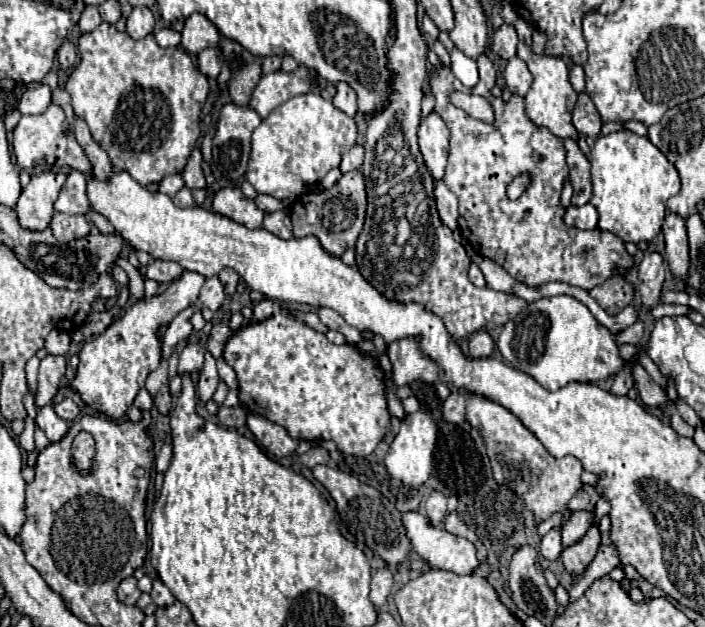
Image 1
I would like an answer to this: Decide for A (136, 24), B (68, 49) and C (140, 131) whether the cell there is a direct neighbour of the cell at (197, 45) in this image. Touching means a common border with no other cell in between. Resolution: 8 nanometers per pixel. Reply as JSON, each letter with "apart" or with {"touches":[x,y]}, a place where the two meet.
{"A":"apart","B":"apart","C":{"touches":[185,51]}}

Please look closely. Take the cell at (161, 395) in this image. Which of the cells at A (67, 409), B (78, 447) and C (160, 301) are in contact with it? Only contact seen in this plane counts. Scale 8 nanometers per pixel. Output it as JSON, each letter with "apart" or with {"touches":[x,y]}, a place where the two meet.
{"A":"apart","B":"apart","C":{"touches":[152,371]}}

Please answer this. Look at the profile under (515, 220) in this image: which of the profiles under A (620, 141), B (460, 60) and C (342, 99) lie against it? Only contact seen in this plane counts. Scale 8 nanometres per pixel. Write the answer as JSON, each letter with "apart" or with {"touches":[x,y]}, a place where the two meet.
{"A":{"touches":[611,233]},"B":{"touches":[459,79]},"C":"apart"}

